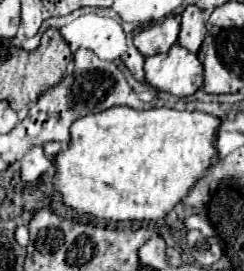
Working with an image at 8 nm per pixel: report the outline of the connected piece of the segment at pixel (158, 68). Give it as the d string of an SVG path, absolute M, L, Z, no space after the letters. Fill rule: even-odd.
M174 43L168 53L148 57L144 63L146 81L176 97L194 95L204 81L204 67L194 53Z

